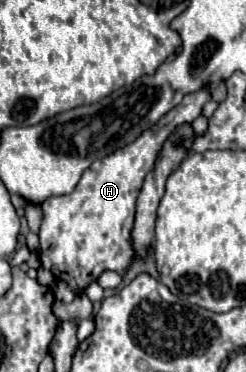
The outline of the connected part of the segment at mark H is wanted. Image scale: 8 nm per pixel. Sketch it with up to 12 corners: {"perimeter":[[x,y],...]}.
{"perimeter":[[185,96],[135,142],[41,204],[39,258],[77,296],[127,274],[143,178],[173,128]]}

